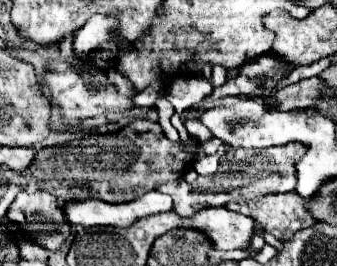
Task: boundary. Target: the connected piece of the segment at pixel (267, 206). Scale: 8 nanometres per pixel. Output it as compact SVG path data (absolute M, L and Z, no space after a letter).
M294 191L264 195L258 201L240 203L240 211L264 225L264 231L276 239L290 239L296 231L314 225L316 221L306 211L308 199L302 199Z

